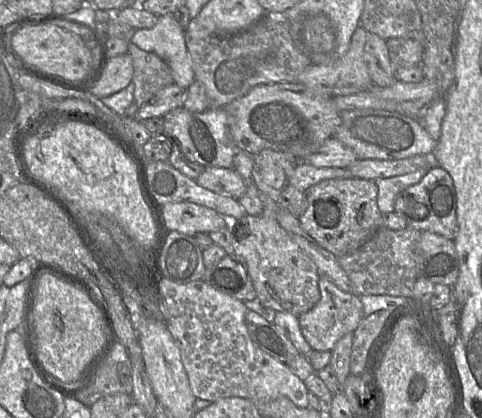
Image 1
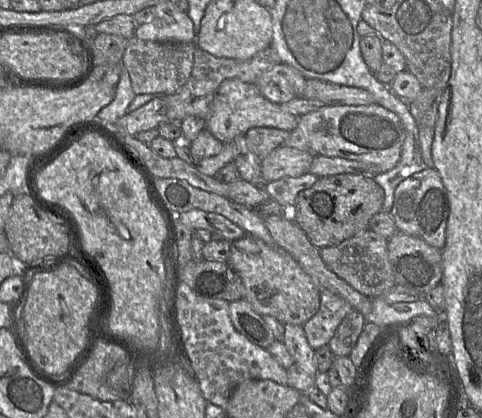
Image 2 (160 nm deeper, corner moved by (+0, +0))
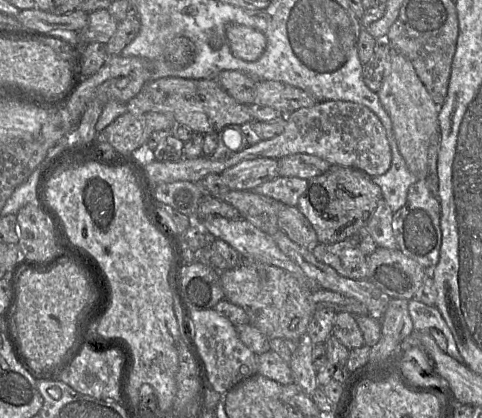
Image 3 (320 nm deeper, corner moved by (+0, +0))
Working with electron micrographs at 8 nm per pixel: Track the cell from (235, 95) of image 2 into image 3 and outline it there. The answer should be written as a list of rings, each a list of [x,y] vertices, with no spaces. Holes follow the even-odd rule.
[[[164,77],[148,81],[127,105],[131,113],[161,112],[171,114],[176,125],[184,125],[196,133],[219,133],[224,127],[232,124],[243,125],[253,122],[247,105],[238,103],[232,98],[216,79],[185,79]]]

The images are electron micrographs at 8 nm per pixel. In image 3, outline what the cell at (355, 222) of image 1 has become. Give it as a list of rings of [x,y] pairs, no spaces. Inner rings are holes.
[[[332,166],[325,173],[308,180],[297,208],[309,220],[319,243],[333,244],[356,234],[365,227],[383,198],[373,177],[355,168]]]

